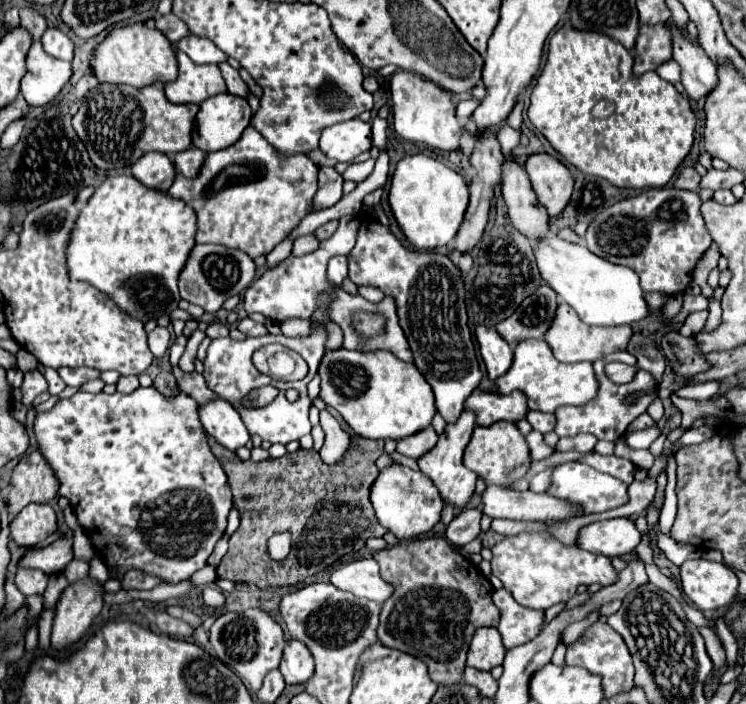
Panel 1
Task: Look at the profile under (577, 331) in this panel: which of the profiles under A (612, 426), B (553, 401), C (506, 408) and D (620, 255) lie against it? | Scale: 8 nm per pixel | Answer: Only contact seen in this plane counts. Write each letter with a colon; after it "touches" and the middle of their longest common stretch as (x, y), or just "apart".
A: touches (609, 354)
B: touches (560, 360)
C: apart
D: apart

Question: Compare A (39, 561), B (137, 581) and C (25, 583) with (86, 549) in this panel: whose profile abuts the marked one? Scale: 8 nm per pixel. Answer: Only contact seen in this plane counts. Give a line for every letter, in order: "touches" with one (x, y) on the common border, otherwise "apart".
A: touches (72, 546)
B: apart
C: apart

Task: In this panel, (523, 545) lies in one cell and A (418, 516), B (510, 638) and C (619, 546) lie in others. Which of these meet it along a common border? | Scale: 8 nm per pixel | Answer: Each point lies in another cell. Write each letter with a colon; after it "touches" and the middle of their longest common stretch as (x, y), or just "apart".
A: apart
B: touches (519, 602)
C: touches (591, 551)

